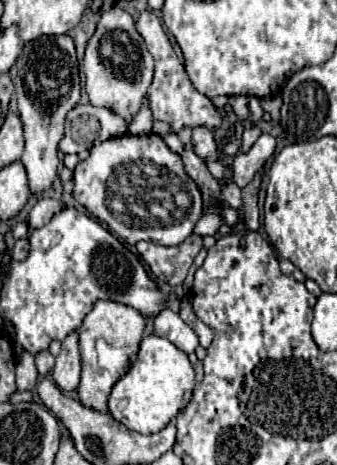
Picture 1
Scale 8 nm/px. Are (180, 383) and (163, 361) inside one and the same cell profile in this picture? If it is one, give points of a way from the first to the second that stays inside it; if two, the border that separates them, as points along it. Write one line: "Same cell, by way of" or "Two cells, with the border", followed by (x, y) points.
Same cell, by way of (185, 378)

